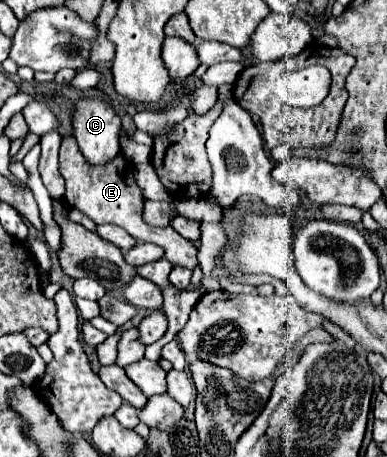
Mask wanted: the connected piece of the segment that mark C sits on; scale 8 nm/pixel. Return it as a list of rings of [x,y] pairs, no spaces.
[[[81,97],[71,113],[71,125],[73,125],[73,137],[79,143],[81,153],[85,159],[93,165],[103,165],[111,161],[115,155],[121,153],[119,149],[119,137],[121,137],[121,119],[117,111],[105,103],[99,97]]]

